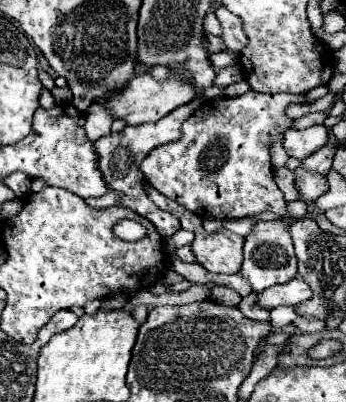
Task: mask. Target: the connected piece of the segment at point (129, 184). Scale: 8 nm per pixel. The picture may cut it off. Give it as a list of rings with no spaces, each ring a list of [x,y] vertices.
[[[193,100],[193,102],[185,104],[185,106],[169,112],[165,118],[161,118],[161,120],[157,120],[157,122],[127,126],[125,130],[121,130],[121,132],[111,132],[109,136],[103,136],[103,138],[99,138],[99,140],[95,142],[95,148],[97,148],[97,154],[99,154],[99,166],[101,166],[103,178],[105,178],[105,182],[109,184],[109,188],[115,188],[115,190],[123,192],[125,196],[123,196],[121,204],[127,206],[127,208],[131,208],[131,210],[137,210],[141,216],[145,216],[147,220],[151,220],[151,222],[157,226],[157,230],[159,230],[161,236],[173,236],[173,234],[181,228],[181,224],[179,224],[179,220],[177,220],[173,214],[157,208],[157,206],[149,200],[149,196],[147,196],[145,190],[143,190],[143,174],[141,174],[141,168],[139,168],[139,166],[141,166],[141,162],[145,160],[145,156],[147,156],[151,150],[155,150],[157,146],[167,144],[167,142],[173,142],[173,140],[179,140],[179,138],[181,138],[181,124],[183,124],[199,106],[201,106],[201,102],[199,102],[199,100]]]

